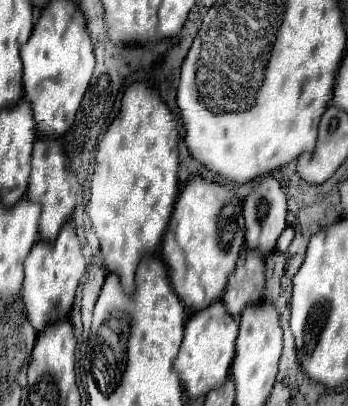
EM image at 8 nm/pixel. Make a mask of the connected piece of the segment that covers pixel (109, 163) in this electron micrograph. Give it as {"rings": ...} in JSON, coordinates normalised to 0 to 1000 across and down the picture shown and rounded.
{"rings":[[[385,204],[362,219],[351,239],[345,283],[322,298],[305,333],[282,352],[253,530],[270,559],[270,574],[287,589],[299,653],[316,672],[333,672],[345,682],[368,732],[385,727],[385,712],[391,712],[391,697],[385,697],[391,658],[414,628],[437,628],[454,618],[471,564],[489,544],[489,530],[500,520],[500,500],[511,485],[511,431],[506,431],[511,426],[511,323],[500,318],[506,318],[500,288],[477,264],[477,254],[460,244],[460,234],[420,204]]]}

